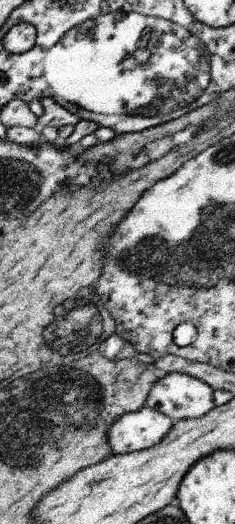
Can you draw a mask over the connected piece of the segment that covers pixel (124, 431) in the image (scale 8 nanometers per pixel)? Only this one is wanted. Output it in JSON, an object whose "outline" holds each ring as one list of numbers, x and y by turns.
{"outline":[[144,405,136,412,128,412,116,418,105,431,107,444,112,455,127,454,132,451,143,450,144,448,157,445,157,443,168,433,174,423,163,413]]}

